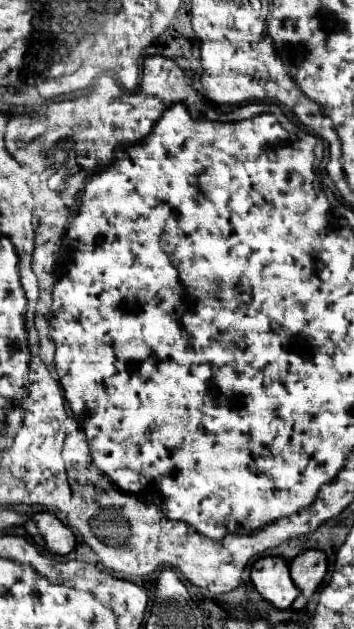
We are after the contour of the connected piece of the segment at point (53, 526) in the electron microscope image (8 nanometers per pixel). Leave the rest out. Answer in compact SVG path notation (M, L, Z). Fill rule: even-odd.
M48 511L34 513L24 529L40 549L46 549L54 555L68 555L76 545L72 529L60 523L60 519Z

